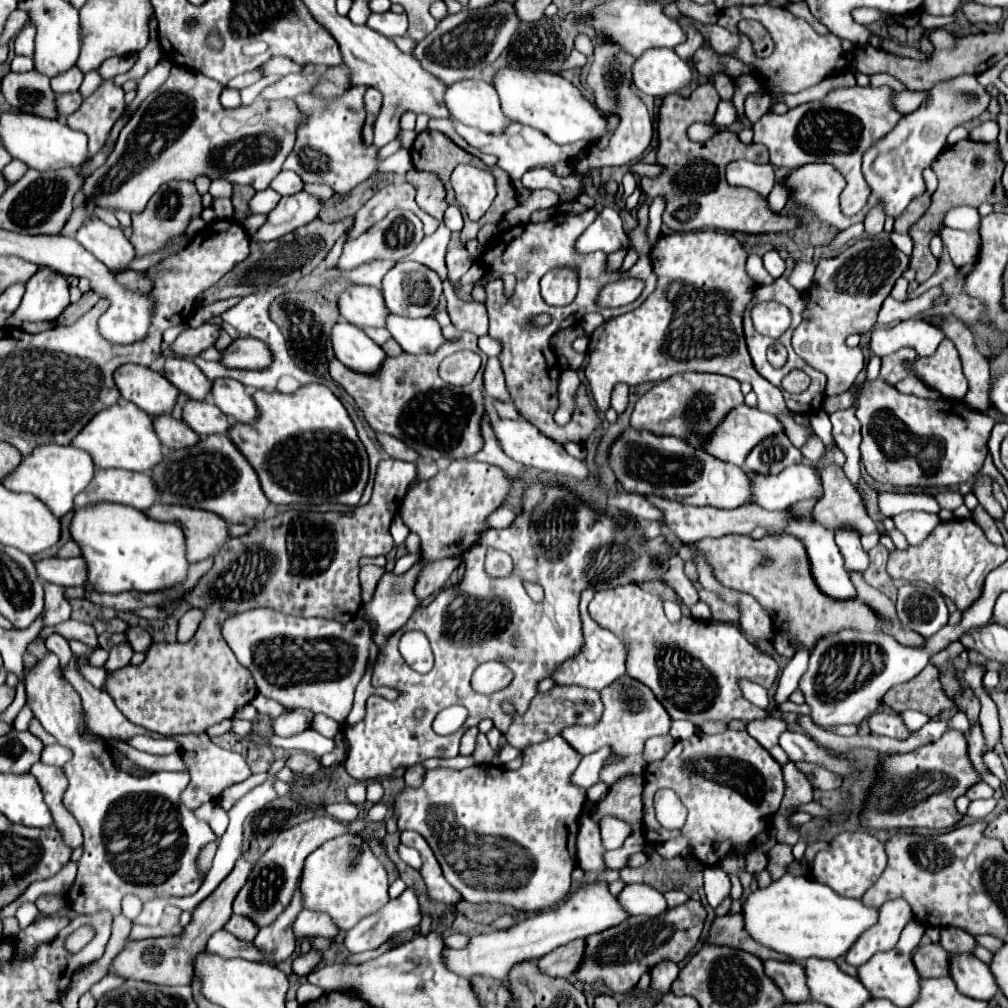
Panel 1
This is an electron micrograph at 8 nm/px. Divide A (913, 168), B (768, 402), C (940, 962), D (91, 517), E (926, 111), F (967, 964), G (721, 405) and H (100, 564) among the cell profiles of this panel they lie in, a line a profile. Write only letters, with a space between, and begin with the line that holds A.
A E
B
C
D H
F
G

